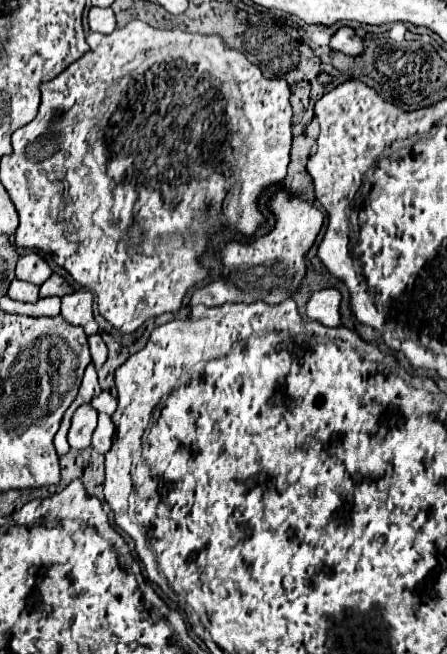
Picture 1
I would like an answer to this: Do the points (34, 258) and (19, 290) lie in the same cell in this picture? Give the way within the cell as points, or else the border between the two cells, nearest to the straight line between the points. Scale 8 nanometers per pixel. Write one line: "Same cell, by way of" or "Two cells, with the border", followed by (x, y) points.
Two cells, with the border (15, 278), (21, 279), (22, 281), (27, 281), (28, 283), (34, 283), (34, 285), (40, 286)

